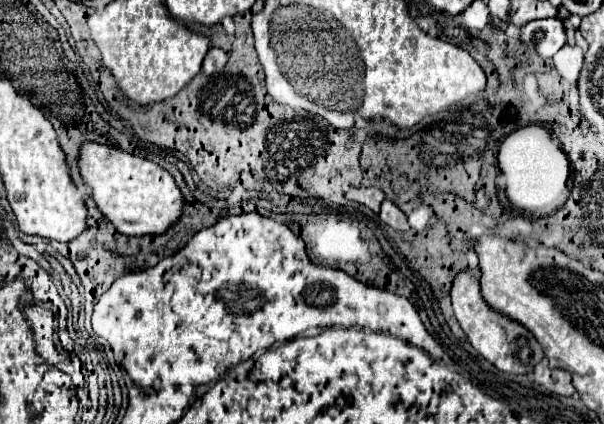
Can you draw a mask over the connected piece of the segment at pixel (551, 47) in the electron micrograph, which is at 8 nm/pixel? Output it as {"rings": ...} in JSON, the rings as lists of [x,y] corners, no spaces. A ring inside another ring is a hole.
{"rings":[[[560,17],[530,21],[522,27],[522,43],[542,57],[552,57],[566,45],[566,29]]]}

